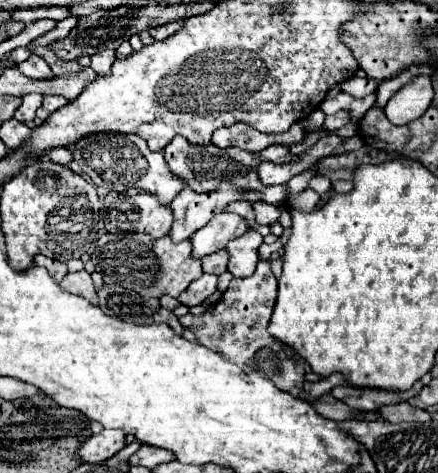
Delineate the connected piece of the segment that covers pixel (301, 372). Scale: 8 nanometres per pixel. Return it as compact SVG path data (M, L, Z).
M259 261L257 271L245 279L233 279L229 289L223 293L221 301L207 309L203 315L179 317L179 323L197 335L197 341L211 351L221 353L231 363L239 365L243 371L261 373L263 377L271 379L281 391L287 391L295 397L301 395L303 381L305 381L305 359L301 355L289 357L285 353L285 343L269 335L267 325L273 313L277 297L277 279L271 271L269 261Z

